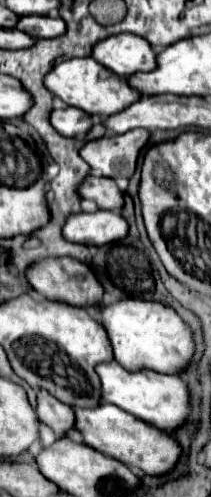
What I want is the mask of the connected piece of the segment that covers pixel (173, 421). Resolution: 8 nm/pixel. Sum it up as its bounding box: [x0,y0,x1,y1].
[96,361,190,431]

